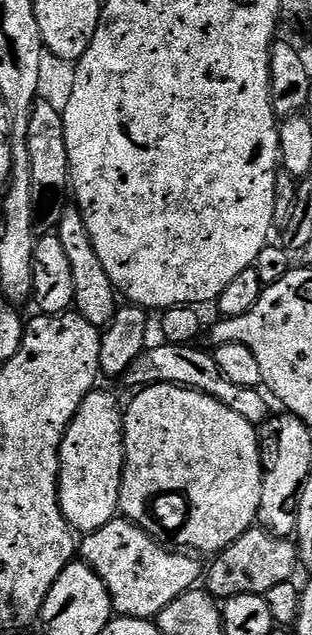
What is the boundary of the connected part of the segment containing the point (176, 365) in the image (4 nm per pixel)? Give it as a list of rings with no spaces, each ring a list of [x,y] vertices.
[[[151,345],[149,349],[143,352],[143,354],[130,365],[130,369],[126,371],[124,382],[127,382],[130,386],[134,386],[133,388],[159,386],[159,384],[163,382],[169,386],[185,386],[192,390],[198,390],[201,394],[211,394],[216,400],[220,400],[225,406],[232,408],[232,412],[237,412],[239,416],[244,416],[244,420],[248,420],[255,428],[261,427],[262,423],[271,417],[271,403],[261,389],[237,386],[226,378],[223,378],[217,369],[212,368],[211,355],[209,353],[205,354],[202,350],[197,350],[199,348],[197,345],[161,345],[162,346]]]

